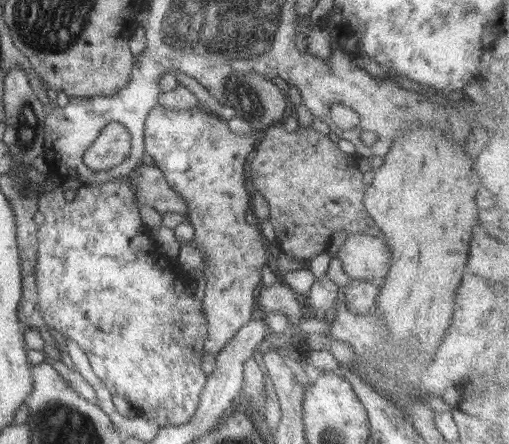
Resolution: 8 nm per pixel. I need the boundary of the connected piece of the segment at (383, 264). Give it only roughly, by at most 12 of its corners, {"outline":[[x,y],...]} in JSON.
{"outline":[[353,233],[337,252],[351,279],[382,283],[392,251]]}

